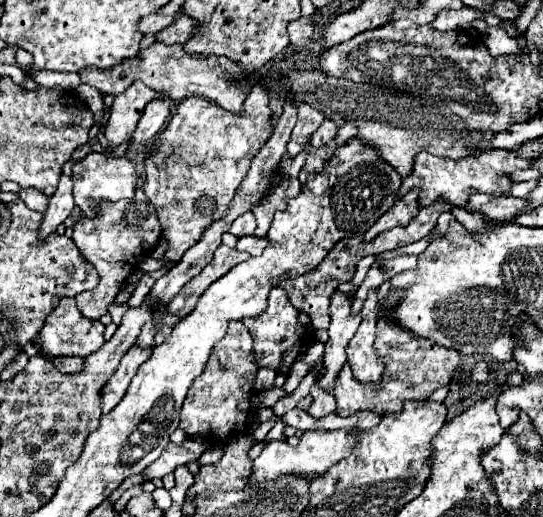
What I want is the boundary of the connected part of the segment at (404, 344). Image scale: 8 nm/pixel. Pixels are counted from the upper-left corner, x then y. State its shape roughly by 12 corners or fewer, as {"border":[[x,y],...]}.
{"border":[[404,292],[380,302],[376,354],[382,384],[348,364],[336,376],[336,414],[400,412],[452,382],[454,348],[392,320]]}

